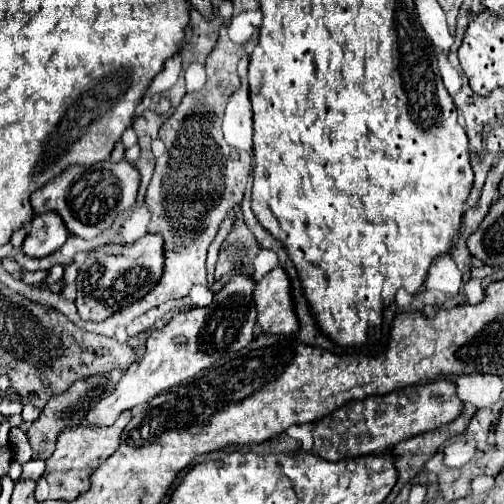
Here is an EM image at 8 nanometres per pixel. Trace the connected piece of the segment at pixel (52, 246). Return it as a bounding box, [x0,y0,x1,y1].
[23,212,69,258]

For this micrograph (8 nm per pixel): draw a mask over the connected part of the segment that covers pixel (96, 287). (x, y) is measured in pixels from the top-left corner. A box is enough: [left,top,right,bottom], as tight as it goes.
[77,234,165,322]

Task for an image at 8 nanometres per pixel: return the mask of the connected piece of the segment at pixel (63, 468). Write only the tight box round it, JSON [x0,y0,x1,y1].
[35,410,131,502]

